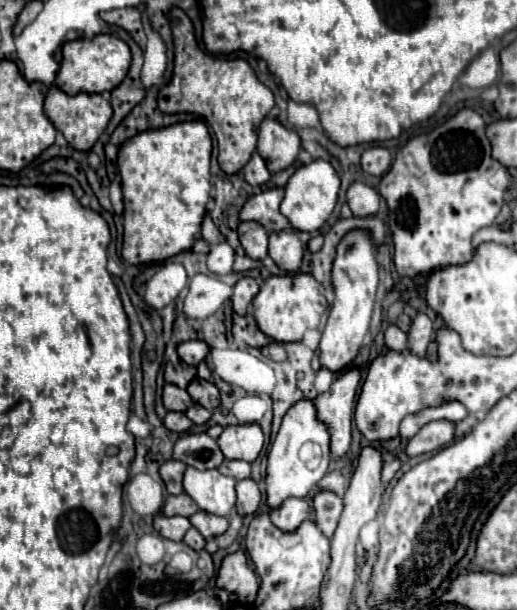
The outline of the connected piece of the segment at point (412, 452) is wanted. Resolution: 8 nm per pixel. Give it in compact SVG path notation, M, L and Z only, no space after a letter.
M434 420L434 422L428 422L408 442L406 454L408 456L420 456L420 454L426 454L426 452L440 450L440 448L448 446L450 442L454 442L454 432L456 432L456 424L450 422L450 420Z

